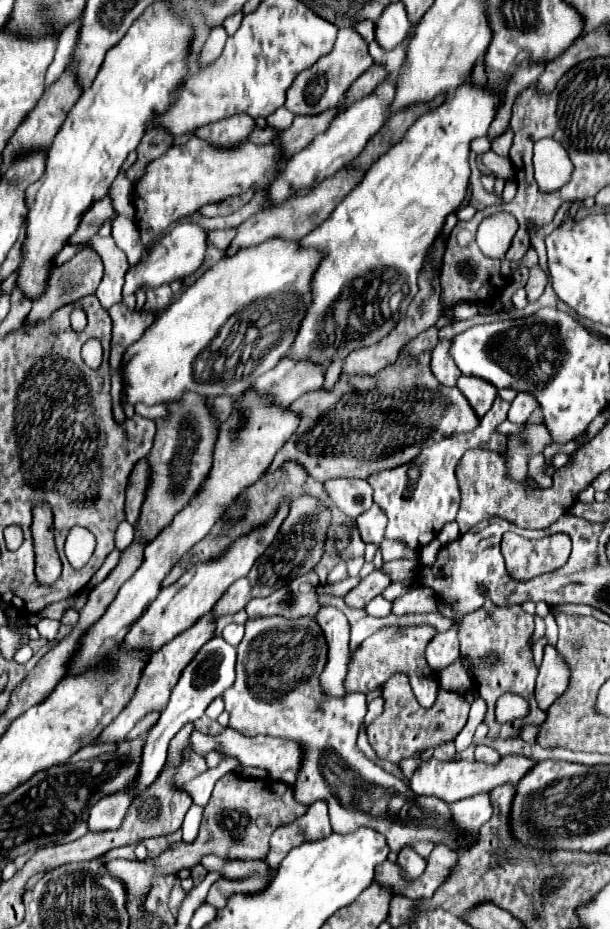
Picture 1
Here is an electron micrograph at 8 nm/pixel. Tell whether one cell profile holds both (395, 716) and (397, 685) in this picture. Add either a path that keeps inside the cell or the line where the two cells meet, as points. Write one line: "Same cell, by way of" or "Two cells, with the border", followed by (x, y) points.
Same cell, by way of (394, 712)

